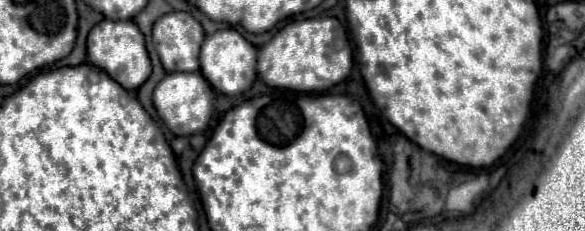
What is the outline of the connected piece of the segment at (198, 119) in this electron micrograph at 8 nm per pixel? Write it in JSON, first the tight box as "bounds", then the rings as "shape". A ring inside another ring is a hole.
{"bounds":[152,73,212,135],"shape":[[[168,73],[154,89],[152,101],[160,115],[160,119],[166,123],[166,127],[174,135],[194,135],[198,131],[204,131],[210,117],[212,117],[212,89],[210,83],[200,73]]]}

